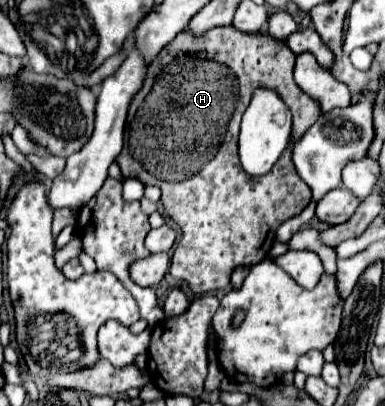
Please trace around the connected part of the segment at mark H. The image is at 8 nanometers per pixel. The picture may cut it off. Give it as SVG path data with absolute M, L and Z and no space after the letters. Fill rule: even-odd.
M233 26L211 28L201 36L181 32L151 62L143 80L143 88L133 96L129 104L125 146L117 158L117 164L123 172L123 178L135 178L141 180L145 186L159 186L163 190L165 212L183 230L181 242L173 252L169 272L175 280L187 282L197 294L223 290L229 286L229 276L233 268L255 266L265 260L269 250L273 248L275 230L289 218L297 216L311 200L311 190L295 172L291 148L299 140L299 136L303 136L317 122L321 110L317 102L303 94L295 84L293 64L295 54L289 52L285 44L275 42L265 30L257 32L255 36L237 32L237 28ZM257 88L275 88L275 92L281 96L281 100L293 114L289 148L281 154L271 172L263 176L247 174L241 168L237 156L239 122Z

